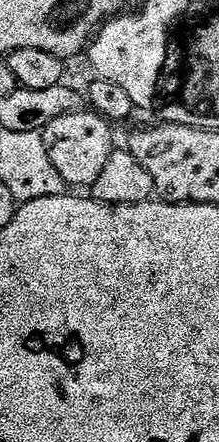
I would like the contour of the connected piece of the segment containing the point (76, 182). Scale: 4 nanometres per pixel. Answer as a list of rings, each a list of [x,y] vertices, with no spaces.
[[[80,109],[72,115],[57,117],[57,121],[49,121],[49,125],[43,128],[41,134],[49,161],[53,161],[53,169],[61,173],[68,188],[87,189],[97,181],[97,177],[101,177],[101,169],[105,169],[105,161],[109,161],[113,150],[111,128],[108,120],[91,109]]]

